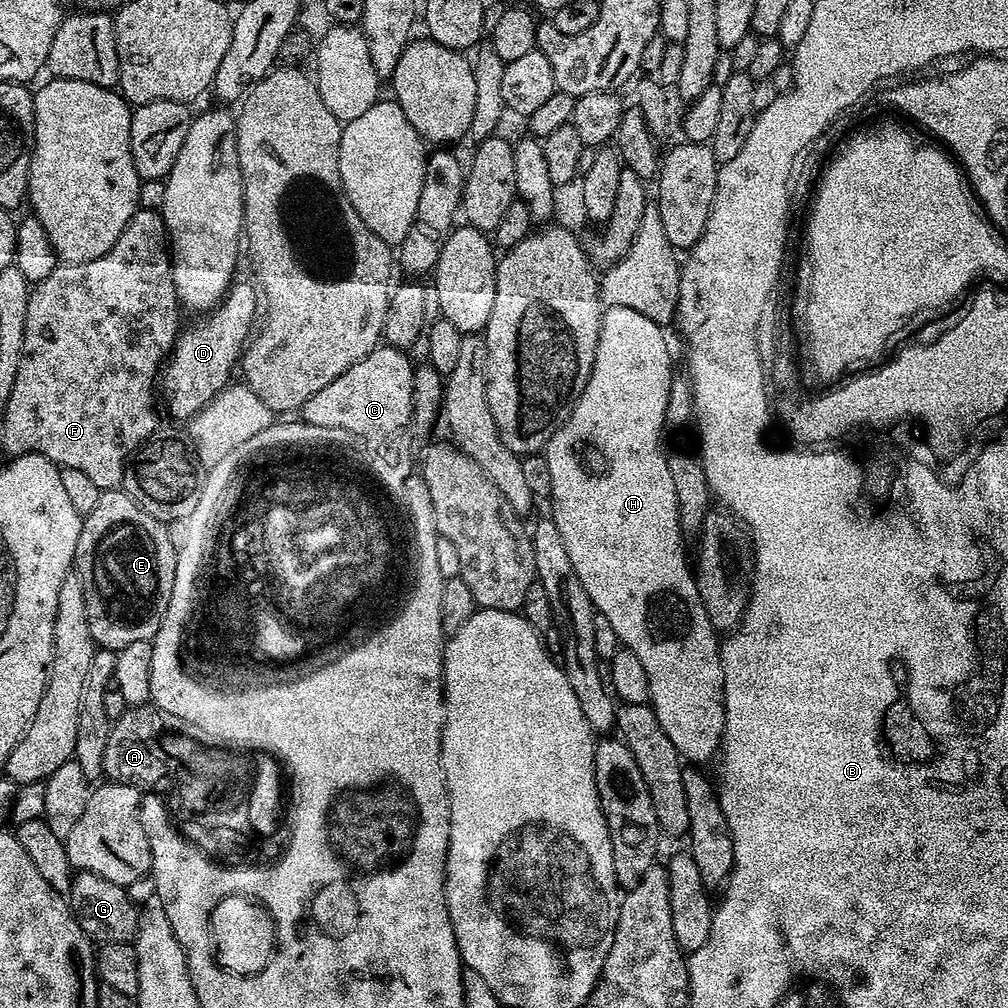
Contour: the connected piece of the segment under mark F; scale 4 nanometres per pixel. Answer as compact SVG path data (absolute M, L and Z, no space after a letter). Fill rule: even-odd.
M140 208L130 218L130 222L126 226L126 230L122 230L122 234L118 234L118 242L114 242L114 246L110 246L110 250L106 250L106 254L102 254L102 258L94 258L90 262L78 262L77 264L69 264L67 262L57 263L56 269L50 274L50 278L39 280L30 291L30 302L26 306L26 338L22 342L22 358L18 362L18 378L14 378L14 390L10 390L10 398L2 405L4 412L4 448L8 451L9 457L26 456L33 452L39 456L44 456L55 464L57 468L69 468L70 470L82 470L82 474L86 474L94 481L94 486L98 486L102 490L112 490L117 487L124 479L124 470L128 467L128 461L133 452L149 439L157 431L156 428L156 408L152 405L152 395L158 392L158 377L161 375L162 369L171 353L172 347L176 345L176 338L181 331L180 324L181 305L176 298L176 287L172 281L172 262L170 259L170 241L164 231L164 218L159 212L154 210L146 210Z

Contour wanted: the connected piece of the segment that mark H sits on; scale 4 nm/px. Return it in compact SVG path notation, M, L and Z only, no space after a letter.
M626 306L605 307L604 317L600 323L600 333L598 334L598 350L594 354L594 366L590 370L590 378L586 382L586 386L582 390L582 394L578 398L578 402L572 407L572 412L568 416L566 422L562 422L562 426L552 437L548 445L542 449L542 455L546 458L546 462L550 462L551 485L553 487L550 497L552 509L550 515L554 523L558 526L558 534L562 534L562 542L566 545L566 554L570 554L570 566L574 566L574 574L578 574L578 582L582 582L582 590L586 590L586 594L590 598L593 608L596 609L598 615L602 618L608 619L610 627L613 628L614 634L618 634L621 645L629 648L641 660L642 666L646 670L646 682L650 682L650 694L648 699L651 703L654 714L658 714L658 722L662 722L662 730L666 730L666 738L670 738L670 742L674 742L676 752L683 758L689 765L704 766L704 763L711 758L715 757L721 751L722 741L724 739L724 679L722 678L722 662L720 661L720 646L721 641L718 639L718 633L712 627L710 618L706 614L706 606L700 597L700 591L696 585L696 577L693 569L690 567L690 560L684 557L684 539L685 533L680 526L680 515L678 514L678 498L674 494L674 481L670 479L670 470L668 469L668 457L666 455L666 448L660 445L660 431L665 431L666 425L664 423L664 415L666 414L666 402L670 398L670 386L674 379L672 373L672 352L668 349L668 340L664 337L665 329L661 325L656 324L645 314L640 314L638 310L628 309Z

